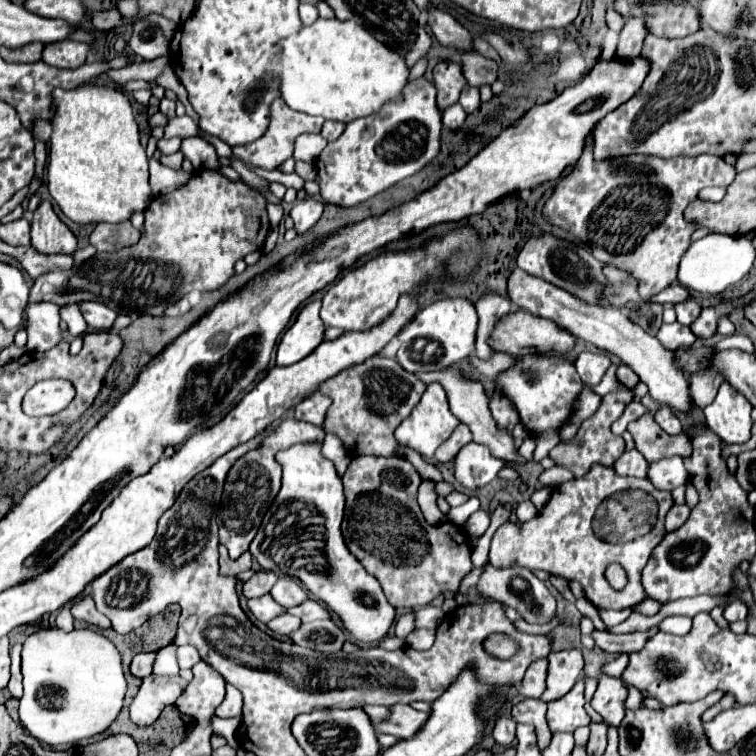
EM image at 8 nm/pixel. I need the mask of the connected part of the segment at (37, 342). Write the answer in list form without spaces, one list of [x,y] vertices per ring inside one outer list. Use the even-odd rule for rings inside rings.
[[[41,303],[27,307],[29,327],[27,327],[27,349],[29,351],[47,351],[61,343],[63,335],[59,329],[57,305]]]

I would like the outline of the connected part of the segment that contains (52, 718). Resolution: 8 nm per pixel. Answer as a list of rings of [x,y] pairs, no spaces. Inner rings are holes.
[[[51,627],[51,629],[39,629],[31,633],[23,643],[21,673],[23,673],[23,697],[19,699],[19,719],[21,719],[21,725],[27,729],[27,733],[41,743],[63,745],[63,743],[75,743],[75,741],[99,735],[115,721],[115,717],[123,707],[127,681],[123,677],[121,655],[115,649],[115,645],[97,631],[73,629],[71,633],[65,633],[61,629]],[[43,687],[63,689],[61,691],[63,703],[59,709],[47,709],[39,703],[37,697]]]

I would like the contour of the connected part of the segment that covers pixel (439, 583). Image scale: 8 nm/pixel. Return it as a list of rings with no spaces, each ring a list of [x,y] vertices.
[[[353,457],[345,475],[345,517],[341,523],[341,533],[349,551],[357,557],[357,561],[365,567],[369,575],[373,575],[393,607],[401,609],[417,609],[429,605],[437,595],[445,591],[457,591],[461,579],[471,571],[471,547],[467,535],[453,523],[429,525],[417,505],[417,489],[421,485],[421,477],[415,467],[399,457]]]

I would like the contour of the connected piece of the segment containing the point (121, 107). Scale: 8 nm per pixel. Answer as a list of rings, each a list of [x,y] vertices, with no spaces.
[[[81,85],[71,91],[57,89],[53,97],[57,97],[57,113],[53,117],[53,135],[49,141],[47,187],[65,217],[79,225],[123,223],[129,221],[133,213],[145,211],[153,199],[153,193],[149,187],[147,153],[141,147],[139,127],[135,123],[129,99],[119,89],[99,85]]]

